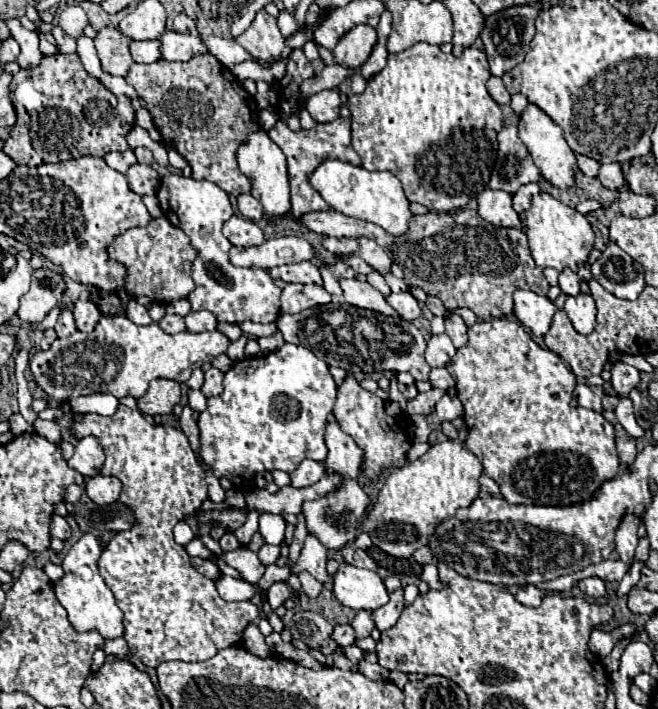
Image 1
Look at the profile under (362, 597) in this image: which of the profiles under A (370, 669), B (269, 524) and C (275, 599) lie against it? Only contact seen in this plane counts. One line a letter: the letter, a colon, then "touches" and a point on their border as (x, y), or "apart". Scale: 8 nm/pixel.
A: apart
B: apart
C: apart

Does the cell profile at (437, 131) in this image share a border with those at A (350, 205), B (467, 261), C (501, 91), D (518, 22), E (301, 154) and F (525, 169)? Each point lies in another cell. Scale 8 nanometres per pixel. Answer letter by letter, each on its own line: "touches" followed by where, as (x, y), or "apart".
A: touches (394, 176)
B: touches (441, 211)
C: touches (490, 94)
D: touches (487, 58)
E: touches (351, 142)
F: touches (496, 155)

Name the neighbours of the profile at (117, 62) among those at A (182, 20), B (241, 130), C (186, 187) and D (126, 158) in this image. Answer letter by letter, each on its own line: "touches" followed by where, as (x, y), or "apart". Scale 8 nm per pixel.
A: apart
B: touches (128, 69)
C: apart
D: apart

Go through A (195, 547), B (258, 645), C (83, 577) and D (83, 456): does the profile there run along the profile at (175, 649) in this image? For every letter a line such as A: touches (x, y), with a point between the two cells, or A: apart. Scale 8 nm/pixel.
A: touches (186, 551)
B: touches (244, 631)
C: touches (110, 590)
D: touches (100, 446)

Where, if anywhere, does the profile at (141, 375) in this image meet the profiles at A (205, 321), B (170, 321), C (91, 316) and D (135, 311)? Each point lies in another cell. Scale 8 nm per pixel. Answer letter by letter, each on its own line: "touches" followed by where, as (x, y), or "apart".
A: touches (200, 332)
B: touches (169, 333)
C: touches (93, 328)
D: touches (134, 322)

